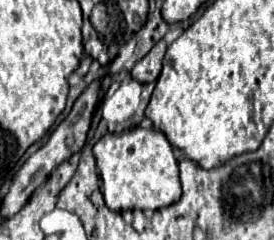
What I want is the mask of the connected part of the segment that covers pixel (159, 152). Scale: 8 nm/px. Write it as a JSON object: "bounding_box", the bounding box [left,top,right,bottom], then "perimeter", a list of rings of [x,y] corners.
{"bounding_box":[93,128,181,210],"perimeter":[[[133,128],[121,136],[107,134],[93,146],[93,154],[97,158],[103,198],[109,210],[157,210],[179,200],[181,182],[177,158],[165,134],[143,128]]]}

